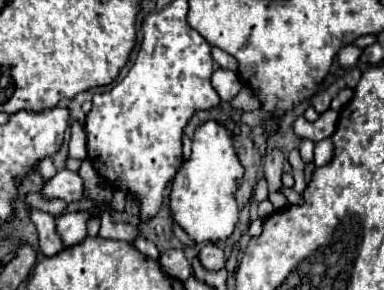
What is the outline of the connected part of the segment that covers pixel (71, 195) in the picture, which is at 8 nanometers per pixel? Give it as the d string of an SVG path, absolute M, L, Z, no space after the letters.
M68 169L58 171L48 183L44 183L42 193L50 199L64 199L68 203L84 199L84 179Z

